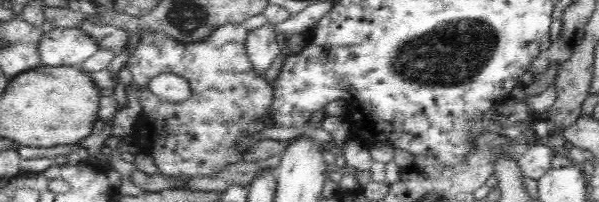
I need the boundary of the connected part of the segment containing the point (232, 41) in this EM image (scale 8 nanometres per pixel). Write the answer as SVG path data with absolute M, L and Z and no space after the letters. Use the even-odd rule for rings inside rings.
M232 22L214 28L202 41L182 42L155 31L139 34L140 40L128 60L128 69L134 83L140 87L139 101L142 108L131 134L127 137L131 146L139 152L147 152L153 158L161 176L172 178L176 182L189 182L191 178L199 176L215 176L243 156L243 152L235 150L235 142L275 126L275 117L271 111L274 86L249 60L246 51L247 35L248 30L242 24ZM164 73L177 74L187 79L191 96L183 102L172 103L153 94L147 84L155 76Z

